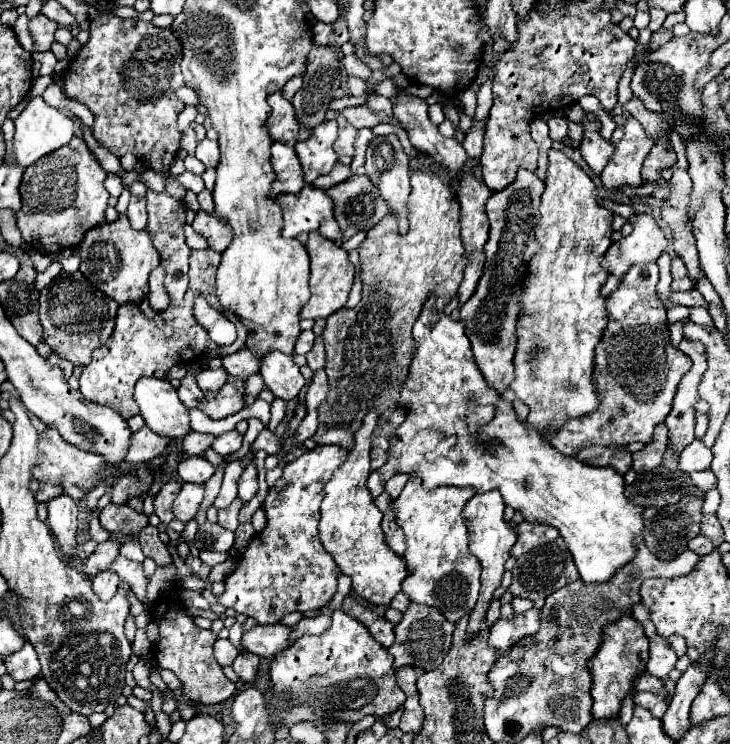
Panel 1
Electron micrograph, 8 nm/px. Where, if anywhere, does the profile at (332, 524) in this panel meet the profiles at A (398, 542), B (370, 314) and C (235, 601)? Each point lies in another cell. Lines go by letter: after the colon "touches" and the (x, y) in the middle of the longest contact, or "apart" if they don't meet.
A: touches (385, 540)
B: touches (371, 436)
C: touches (319, 515)

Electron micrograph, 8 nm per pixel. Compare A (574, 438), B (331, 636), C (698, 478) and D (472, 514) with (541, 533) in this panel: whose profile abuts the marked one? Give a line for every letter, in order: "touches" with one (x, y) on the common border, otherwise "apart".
A: apart
B: apart
C: apart
D: touches (514, 543)

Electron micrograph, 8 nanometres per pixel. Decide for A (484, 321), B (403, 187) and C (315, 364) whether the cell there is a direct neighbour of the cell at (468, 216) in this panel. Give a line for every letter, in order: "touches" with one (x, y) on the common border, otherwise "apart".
A: touches (483, 248)
B: apart
C: apart

